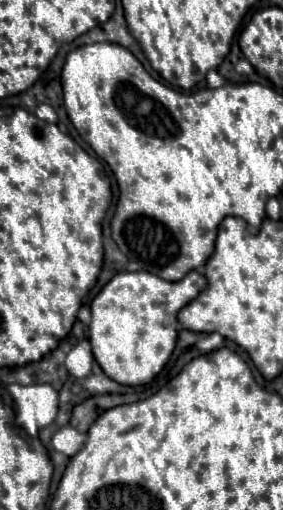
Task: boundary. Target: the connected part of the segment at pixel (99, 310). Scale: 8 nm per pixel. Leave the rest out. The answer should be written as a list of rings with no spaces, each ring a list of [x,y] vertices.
[[[147,271],[117,273],[91,301],[89,343],[95,361],[113,381],[123,385],[149,383],[169,361],[177,339],[177,309],[205,289],[205,277],[189,271],[179,281],[165,281]]]

